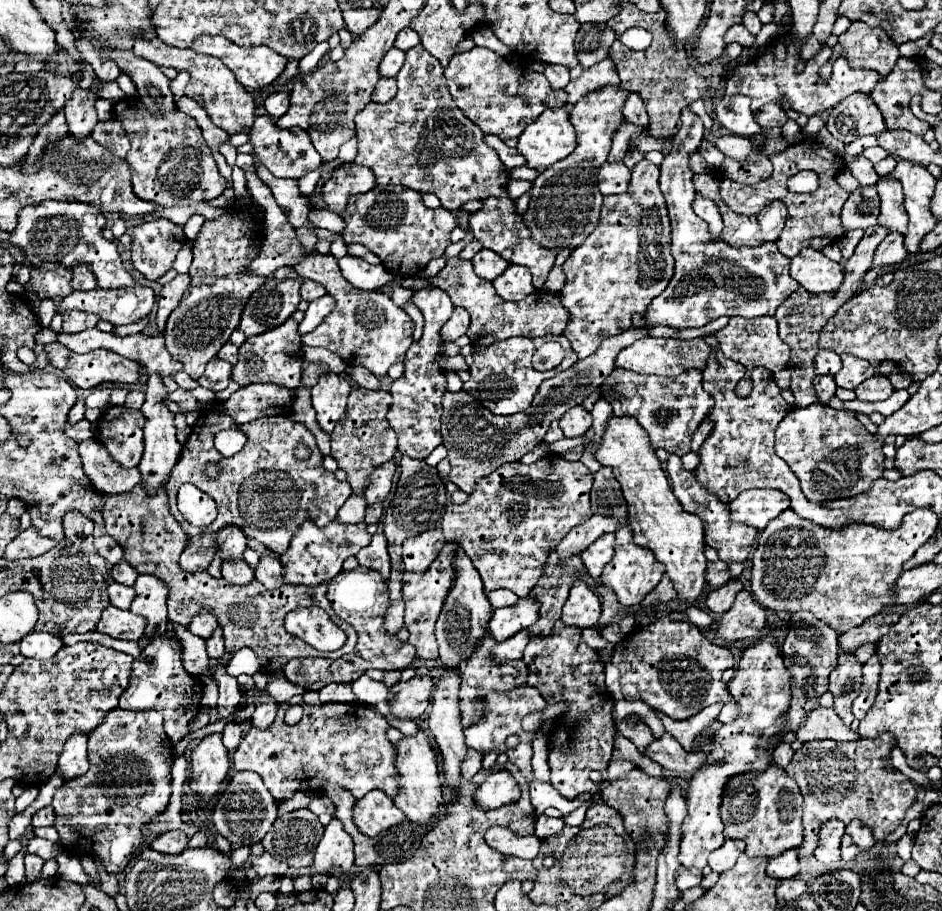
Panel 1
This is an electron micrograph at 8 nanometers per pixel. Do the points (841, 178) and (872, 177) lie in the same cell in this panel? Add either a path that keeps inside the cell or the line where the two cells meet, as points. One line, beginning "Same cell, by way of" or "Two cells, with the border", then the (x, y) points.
Two cells, with the border (849, 168), (850, 172), (852, 173), (852, 176), (854, 176), (854, 178), (856, 178), (856, 180), (858, 180), (858, 182), (860, 182), (861, 185)

